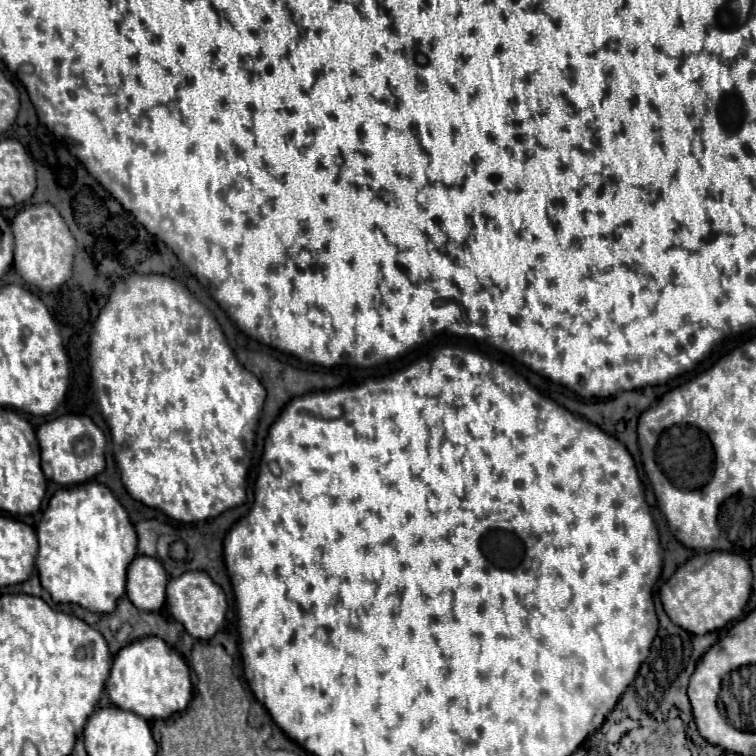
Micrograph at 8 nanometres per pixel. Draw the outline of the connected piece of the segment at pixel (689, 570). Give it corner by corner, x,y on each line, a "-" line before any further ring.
712,552
706,556
694,556
684,568
680,568
678,574
674,574
674,578
670,578
660,588
660,600
664,604
668,618
676,626
684,628
690,634
708,634
740,618
750,598
750,592
752,592
750,564
742,556
732,552

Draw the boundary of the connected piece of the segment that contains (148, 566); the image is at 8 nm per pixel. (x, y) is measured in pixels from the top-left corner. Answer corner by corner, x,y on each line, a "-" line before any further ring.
136,556
128,568
126,596
142,612
156,612
164,606
164,588
168,574
164,566
150,556

